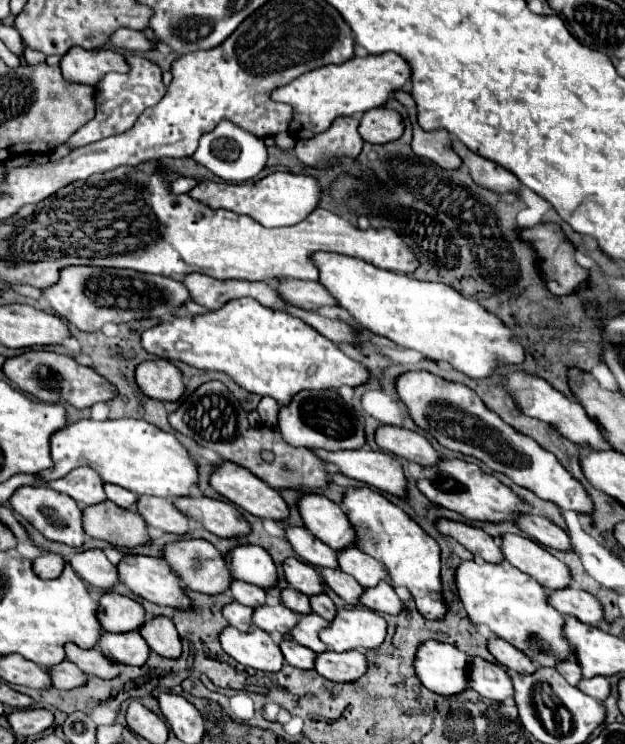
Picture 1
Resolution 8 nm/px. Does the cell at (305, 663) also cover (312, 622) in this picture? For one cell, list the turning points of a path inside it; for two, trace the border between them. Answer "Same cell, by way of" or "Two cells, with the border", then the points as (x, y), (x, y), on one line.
Two cells, with the border (288, 636), (291, 637), (295, 642), (301, 644), (301, 646), (306, 646), (307, 648), (314, 650), (314, 653), (316, 654)

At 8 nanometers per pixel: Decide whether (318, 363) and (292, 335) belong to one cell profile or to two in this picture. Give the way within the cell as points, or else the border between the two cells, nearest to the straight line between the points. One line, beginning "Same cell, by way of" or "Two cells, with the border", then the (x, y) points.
Same cell, by way of (310, 346)

